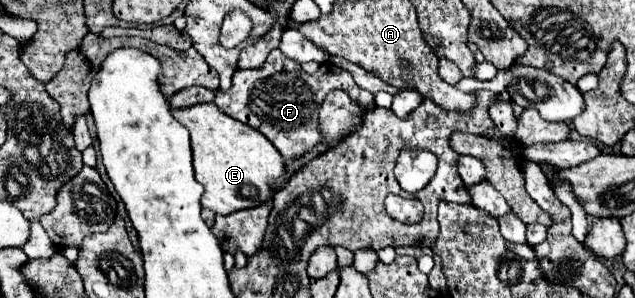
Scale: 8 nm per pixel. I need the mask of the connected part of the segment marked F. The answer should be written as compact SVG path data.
M273 49L265 65L259 69L237 69L231 89L227 93L217 91L215 103L229 117L261 131L285 161L295 161L321 143L321 129L317 123L317 89L343 89L353 101L359 103L361 109L371 109L375 105L375 95L361 89L349 71L343 71L341 67L327 61L321 63L317 73L309 75L301 69L299 63L285 57L279 49Z

